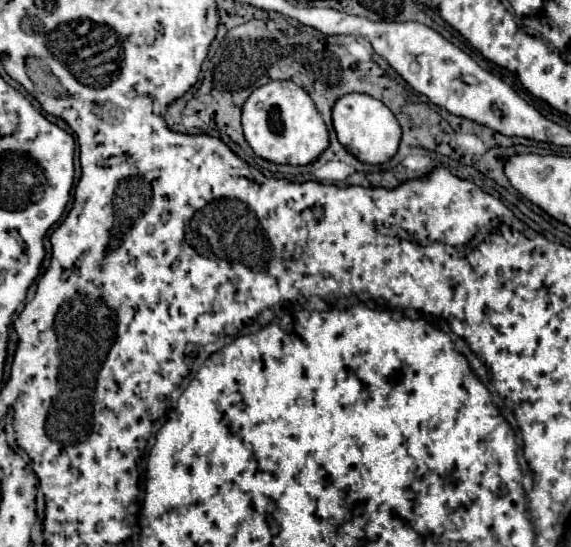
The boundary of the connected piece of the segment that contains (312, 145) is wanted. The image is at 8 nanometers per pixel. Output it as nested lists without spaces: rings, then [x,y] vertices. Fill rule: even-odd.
[[[270,81],[258,87],[242,107],[242,127],[256,155],[280,165],[308,165],[328,147],[328,129],[314,101],[290,81]]]

